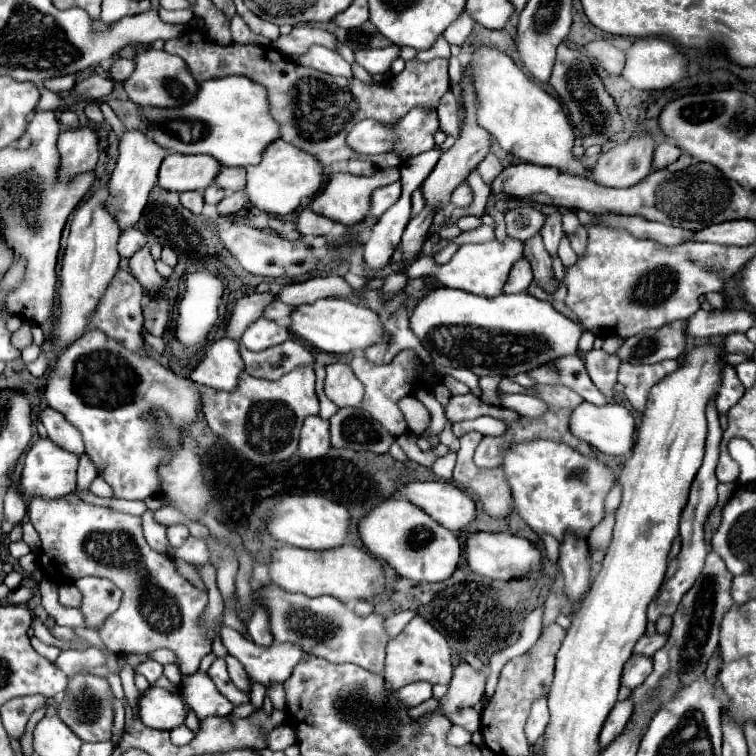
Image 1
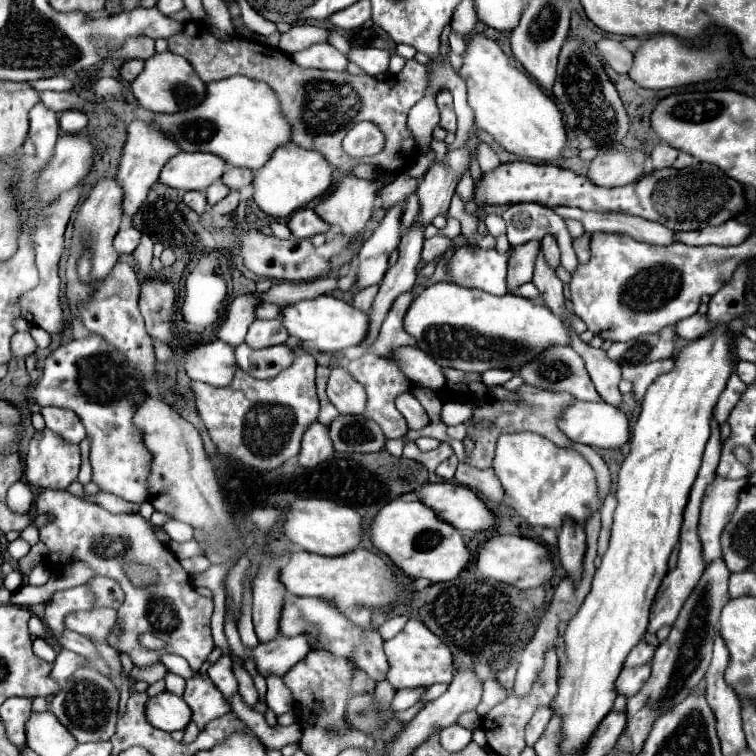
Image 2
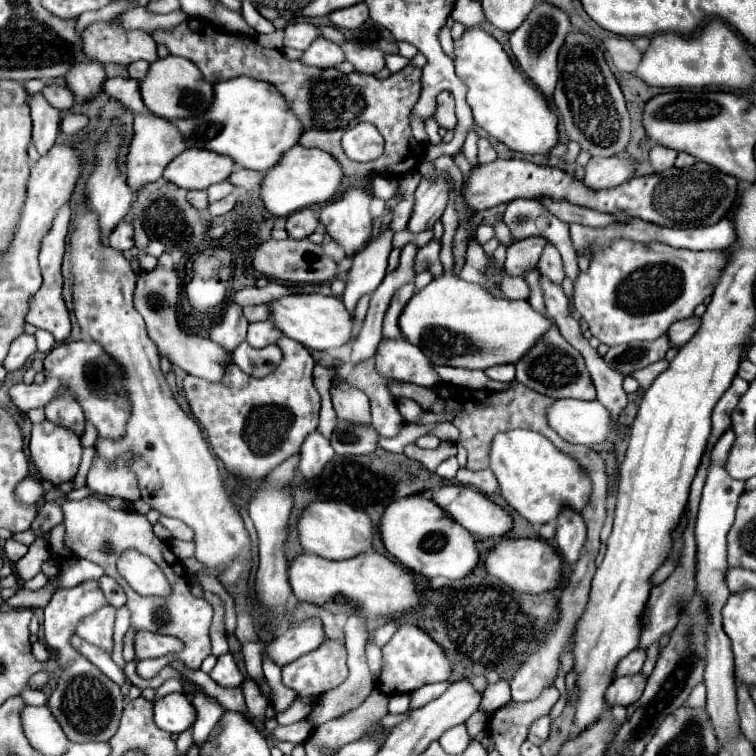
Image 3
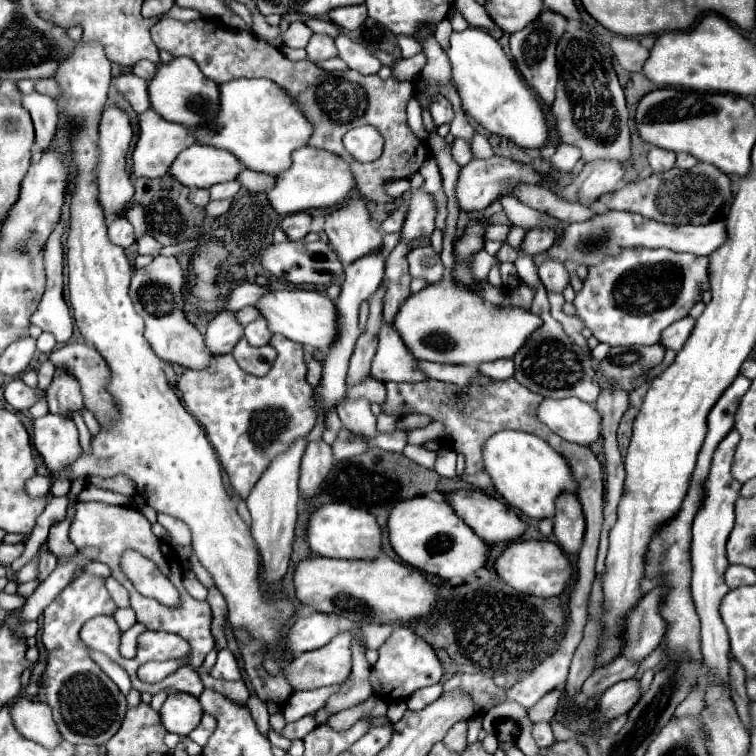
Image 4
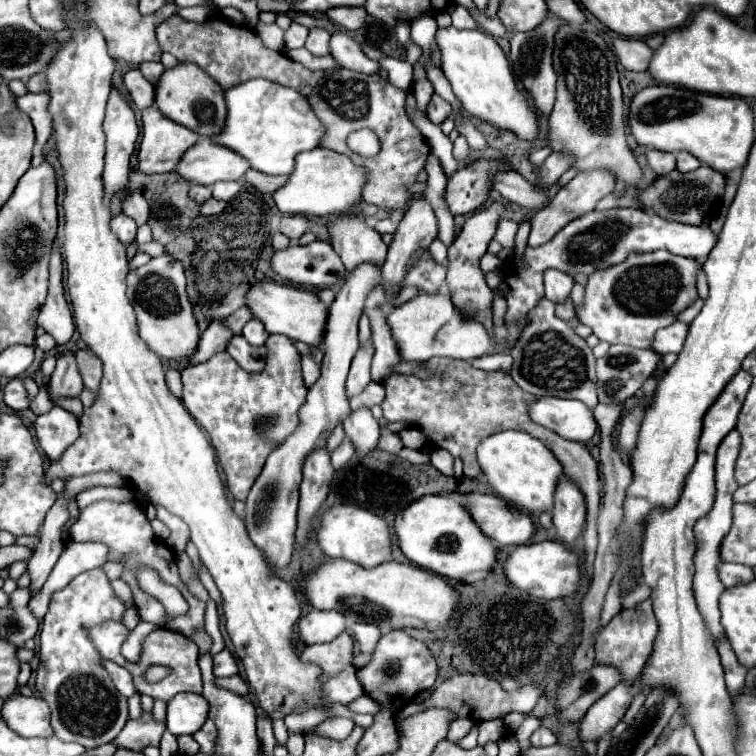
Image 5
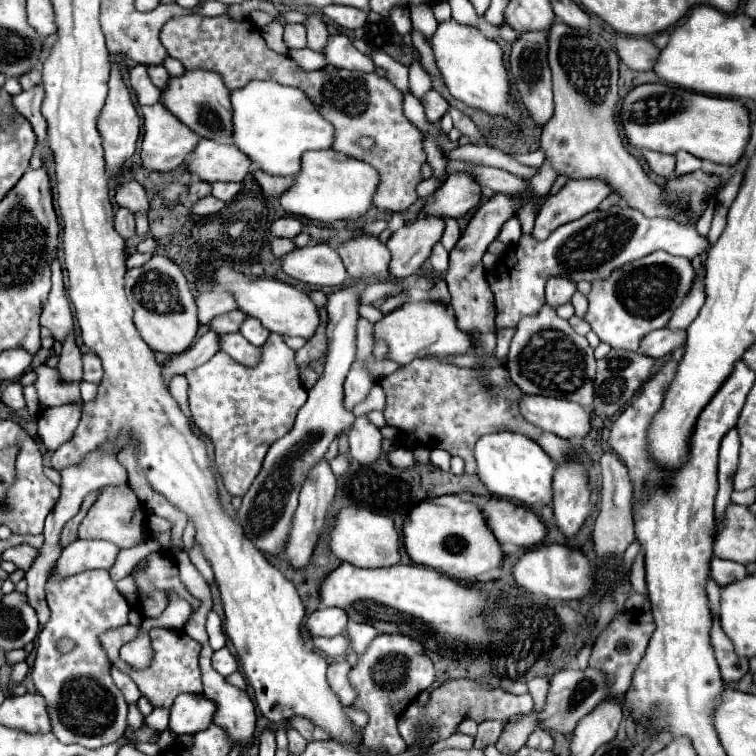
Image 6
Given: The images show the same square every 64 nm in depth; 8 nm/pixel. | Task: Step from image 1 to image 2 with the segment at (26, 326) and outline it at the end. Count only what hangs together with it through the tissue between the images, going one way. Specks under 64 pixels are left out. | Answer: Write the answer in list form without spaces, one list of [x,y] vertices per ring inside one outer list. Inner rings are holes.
[[[16,332],[16,336],[12,336],[12,360],[24,358],[28,354],[32,354],[36,350],[36,342],[28,332]]]

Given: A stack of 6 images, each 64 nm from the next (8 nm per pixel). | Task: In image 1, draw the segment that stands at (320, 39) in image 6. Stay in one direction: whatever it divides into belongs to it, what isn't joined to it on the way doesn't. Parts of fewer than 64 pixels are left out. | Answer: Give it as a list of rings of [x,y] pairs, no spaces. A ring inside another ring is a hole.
[[[320,46],[310,48],[308,54],[304,54],[304,56],[298,56],[298,64],[316,68],[330,76],[344,76],[348,80],[354,76],[350,64],[346,60],[342,60],[342,56],[338,52],[332,52],[328,48],[320,48]]]

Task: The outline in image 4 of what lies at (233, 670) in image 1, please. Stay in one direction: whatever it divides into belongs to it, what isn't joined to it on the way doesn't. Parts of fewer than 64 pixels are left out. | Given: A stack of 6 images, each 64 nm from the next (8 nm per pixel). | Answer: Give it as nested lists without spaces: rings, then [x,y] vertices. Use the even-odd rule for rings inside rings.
[[[252,692],[250,698],[248,698],[248,710],[250,710],[250,714],[252,714],[258,730],[260,730],[264,736],[268,736],[268,730],[270,730],[270,724],[268,724],[268,708],[266,708],[266,704],[256,696],[256,692]]]

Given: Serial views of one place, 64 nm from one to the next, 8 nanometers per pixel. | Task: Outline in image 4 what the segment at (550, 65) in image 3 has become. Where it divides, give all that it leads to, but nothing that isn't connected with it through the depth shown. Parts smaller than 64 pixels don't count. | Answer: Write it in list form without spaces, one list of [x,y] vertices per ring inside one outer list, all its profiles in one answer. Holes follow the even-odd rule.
[[[544,8],[532,24],[528,24],[526,28],[522,28],[510,36],[510,52],[514,56],[516,68],[520,70],[524,80],[536,90],[536,94],[540,96],[540,100],[546,106],[550,106],[554,102],[554,90],[556,90],[556,82],[558,82],[556,46],[558,46],[558,40],[562,38],[562,34],[566,32],[566,24],[568,24],[568,20],[564,16]]]

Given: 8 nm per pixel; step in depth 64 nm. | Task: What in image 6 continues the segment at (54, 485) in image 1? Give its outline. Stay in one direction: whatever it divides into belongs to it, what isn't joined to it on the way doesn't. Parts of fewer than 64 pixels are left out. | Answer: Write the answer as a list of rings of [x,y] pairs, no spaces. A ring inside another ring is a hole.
[[[66,404],[46,408],[38,416],[38,436],[48,452],[56,452],[64,442],[68,442],[78,426],[82,406]]]

